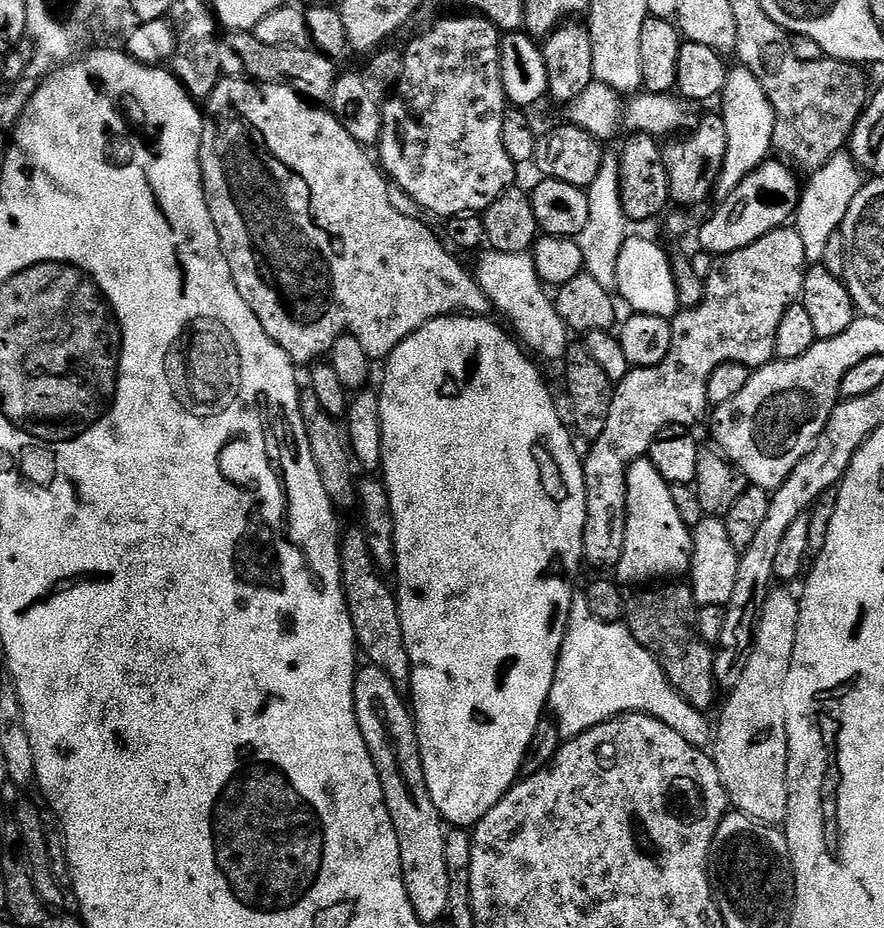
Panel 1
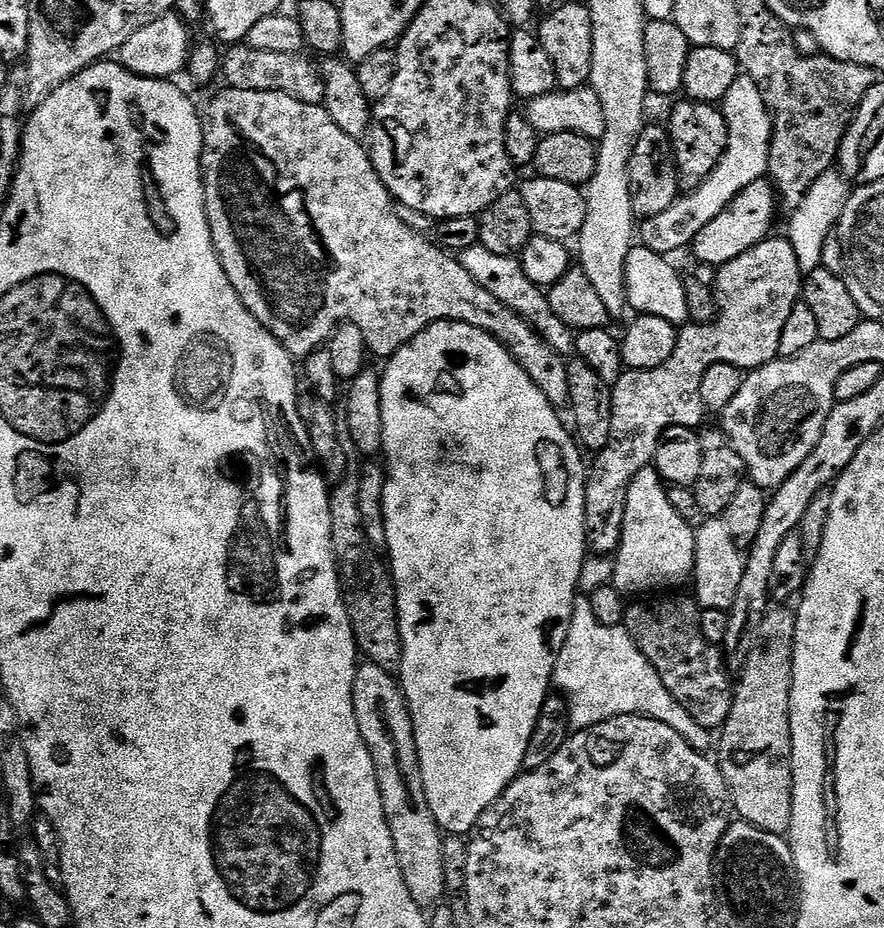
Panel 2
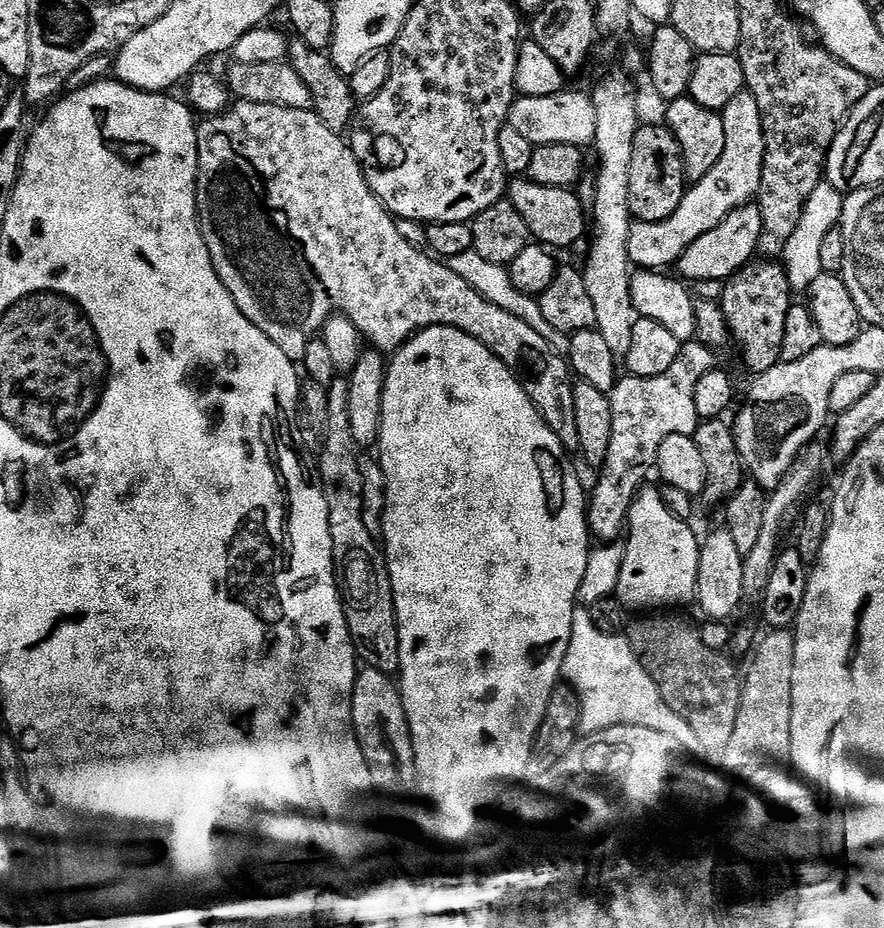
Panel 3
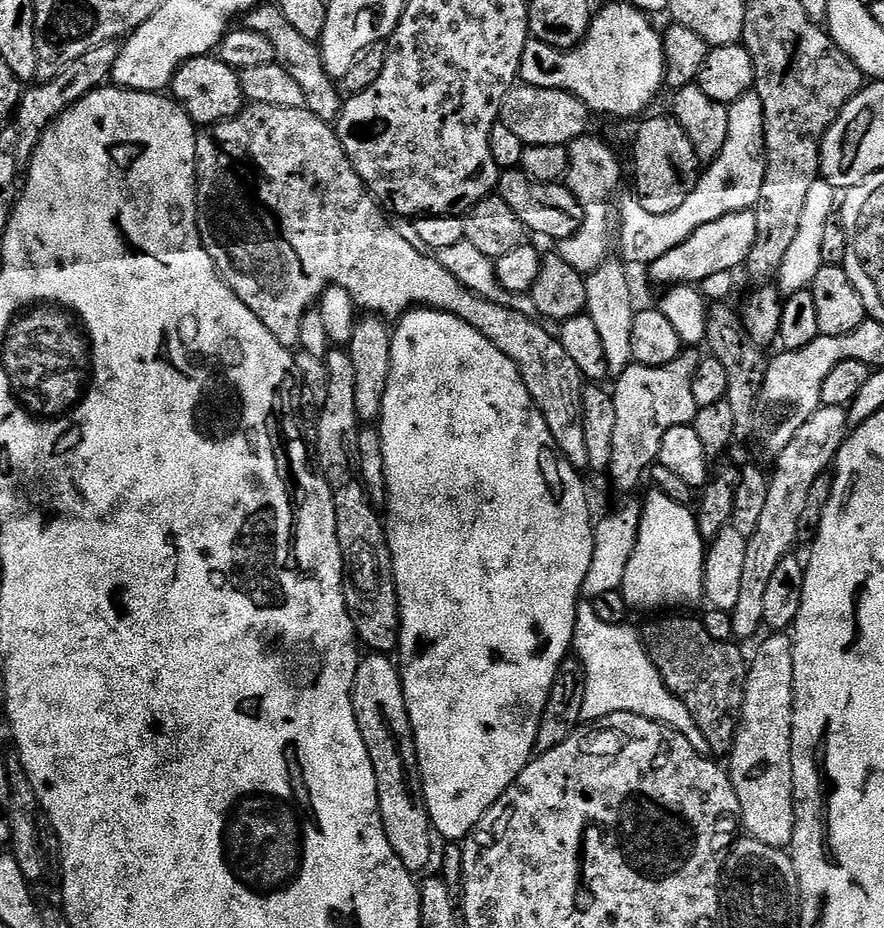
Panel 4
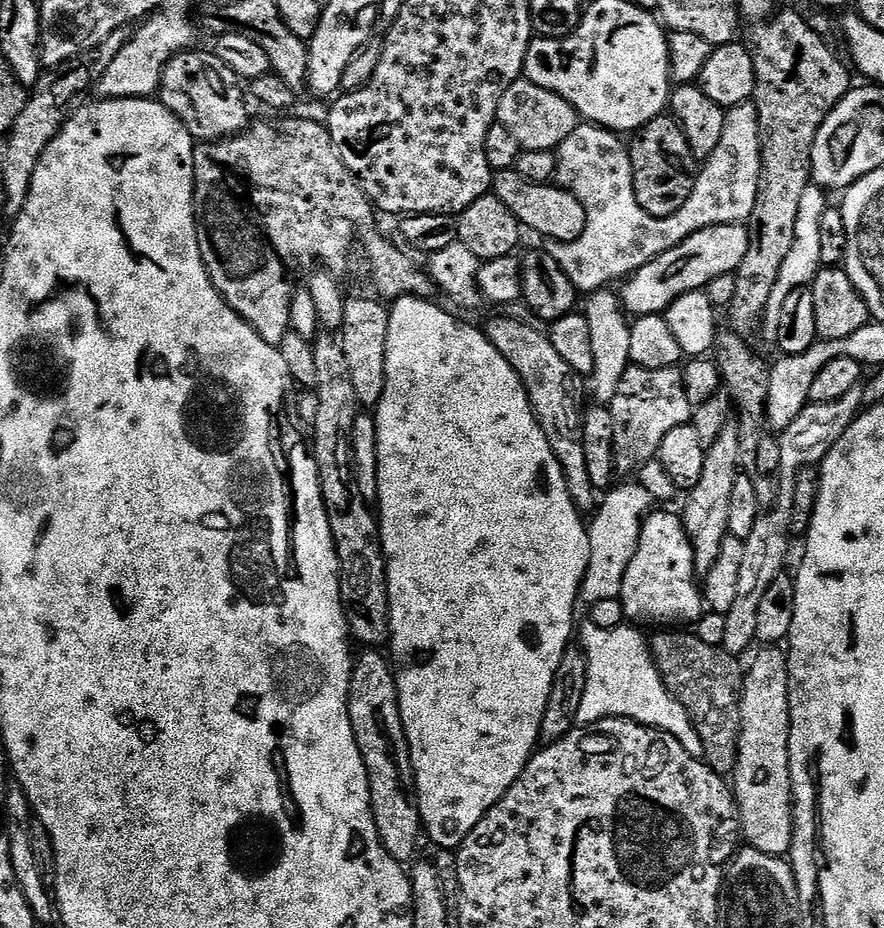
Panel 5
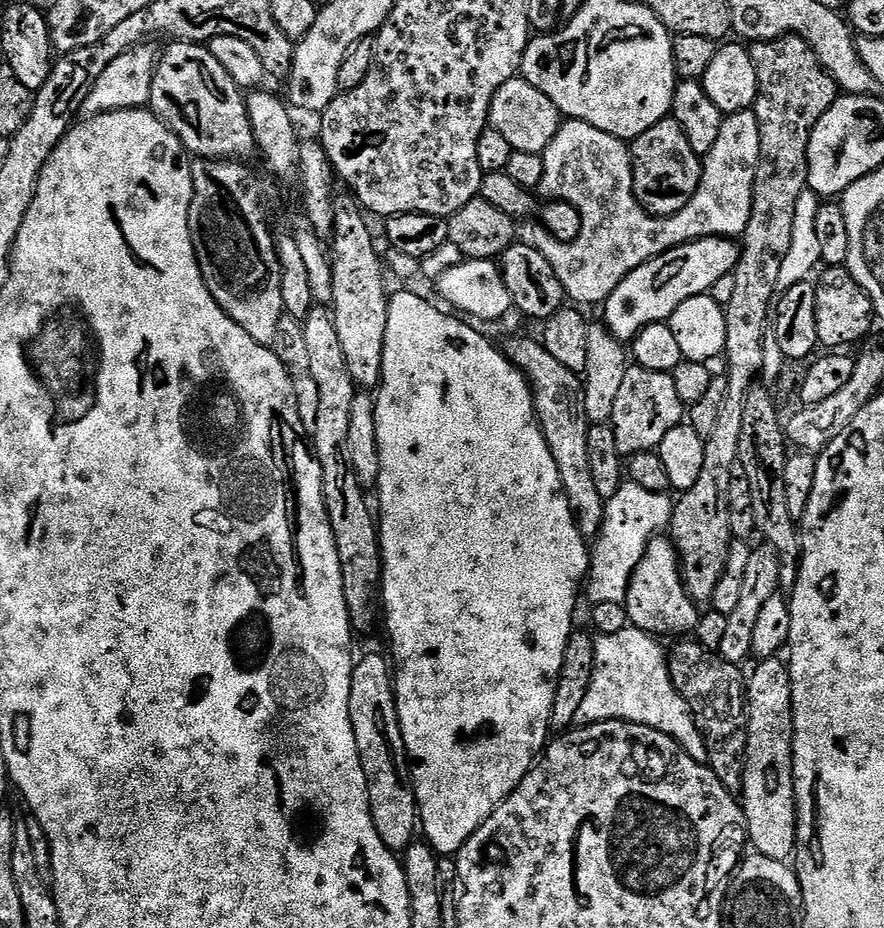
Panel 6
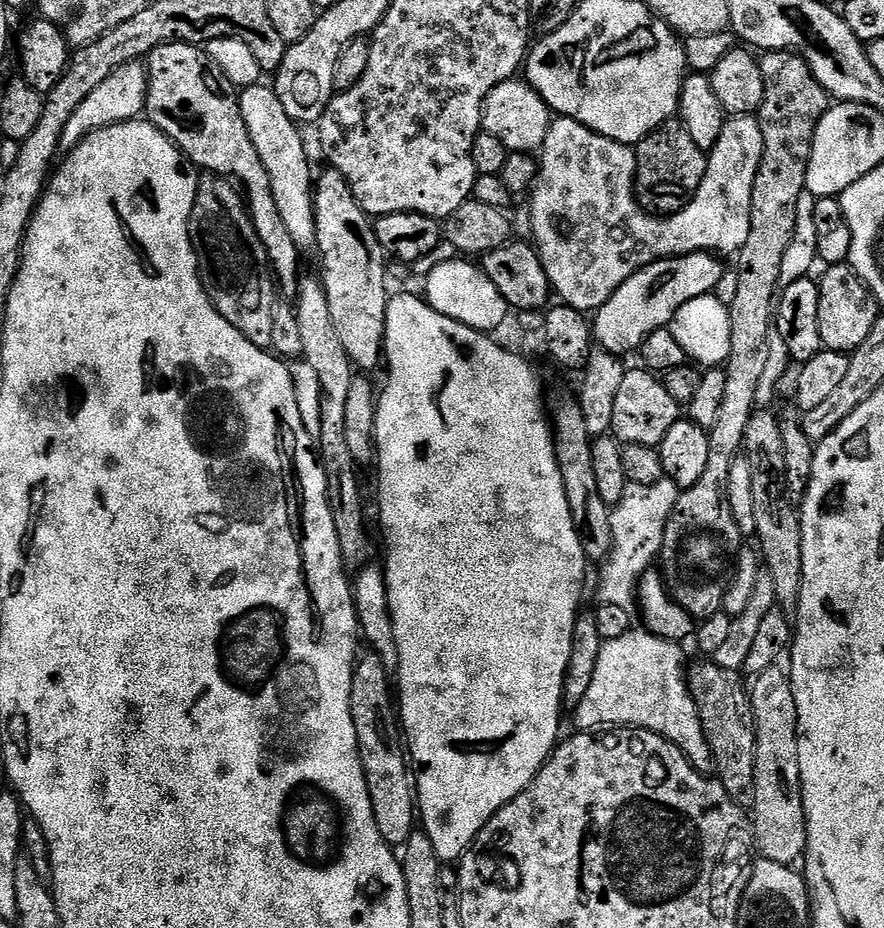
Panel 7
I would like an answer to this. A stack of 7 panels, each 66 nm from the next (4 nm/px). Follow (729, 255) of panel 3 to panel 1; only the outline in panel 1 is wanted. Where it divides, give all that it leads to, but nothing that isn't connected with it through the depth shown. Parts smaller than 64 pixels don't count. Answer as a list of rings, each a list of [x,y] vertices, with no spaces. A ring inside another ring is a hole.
[[[769,158],[735,188],[729,196],[719,201],[716,213],[700,228],[700,244],[708,252],[713,252],[713,257],[719,258],[730,254],[734,250],[742,250],[742,246],[750,246],[750,242],[758,242],[766,234],[776,228],[783,228],[789,223],[790,217],[797,210],[800,203],[802,184],[796,181],[797,173],[789,165],[776,158]]]

